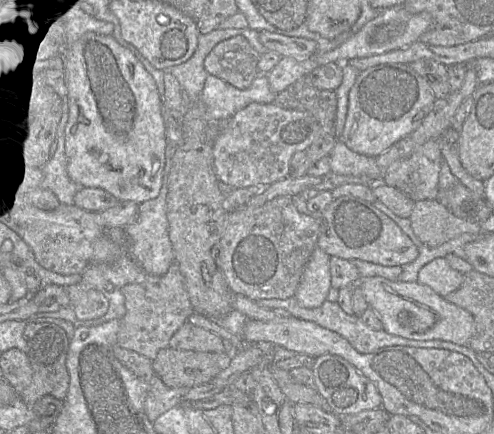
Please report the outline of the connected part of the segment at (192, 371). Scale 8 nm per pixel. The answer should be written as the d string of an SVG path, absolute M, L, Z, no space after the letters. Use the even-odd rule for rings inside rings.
M167 347L161 349L152 367L156 376L170 388L192 388L211 381L227 368L232 354L196 352Z

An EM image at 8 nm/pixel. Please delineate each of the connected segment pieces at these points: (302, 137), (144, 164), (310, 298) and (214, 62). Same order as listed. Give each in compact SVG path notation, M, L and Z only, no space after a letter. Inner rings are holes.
M253 102L224 123L213 143L217 179L231 188L269 186L289 177L292 156L306 151L319 135L320 125L311 113Z
M84 32L59 40L55 50L58 56L56 92L62 99L59 136L67 159L68 176L79 186L102 188L119 201L140 204L154 199L162 184L166 136L162 99L152 76L112 35Z
M315 247L306 264L295 298L303 308L317 308L327 300L331 289L330 256Z
M243 36L216 44L204 60L209 75L216 76L238 89L248 88L258 74L258 54Z

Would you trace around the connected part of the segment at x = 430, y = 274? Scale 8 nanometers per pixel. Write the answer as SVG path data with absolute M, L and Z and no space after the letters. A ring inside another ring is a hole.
M436 258L418 273L418 282L429 286L441 297L456 291L463 283L464 274L450 267L445 258Z

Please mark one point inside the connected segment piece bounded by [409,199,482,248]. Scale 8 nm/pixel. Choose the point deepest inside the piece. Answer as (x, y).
(433, 224)

